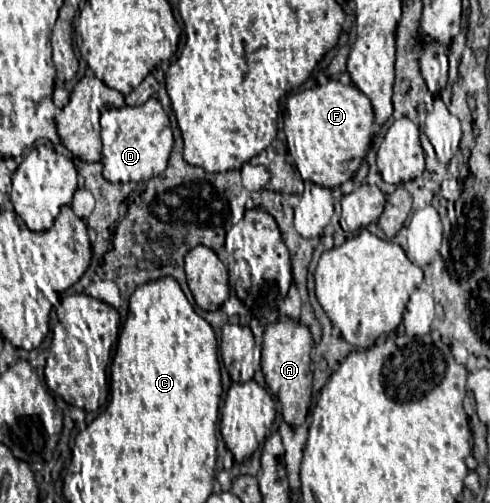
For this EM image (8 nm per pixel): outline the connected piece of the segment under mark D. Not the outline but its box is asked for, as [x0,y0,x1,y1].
[100,98,172,182]

